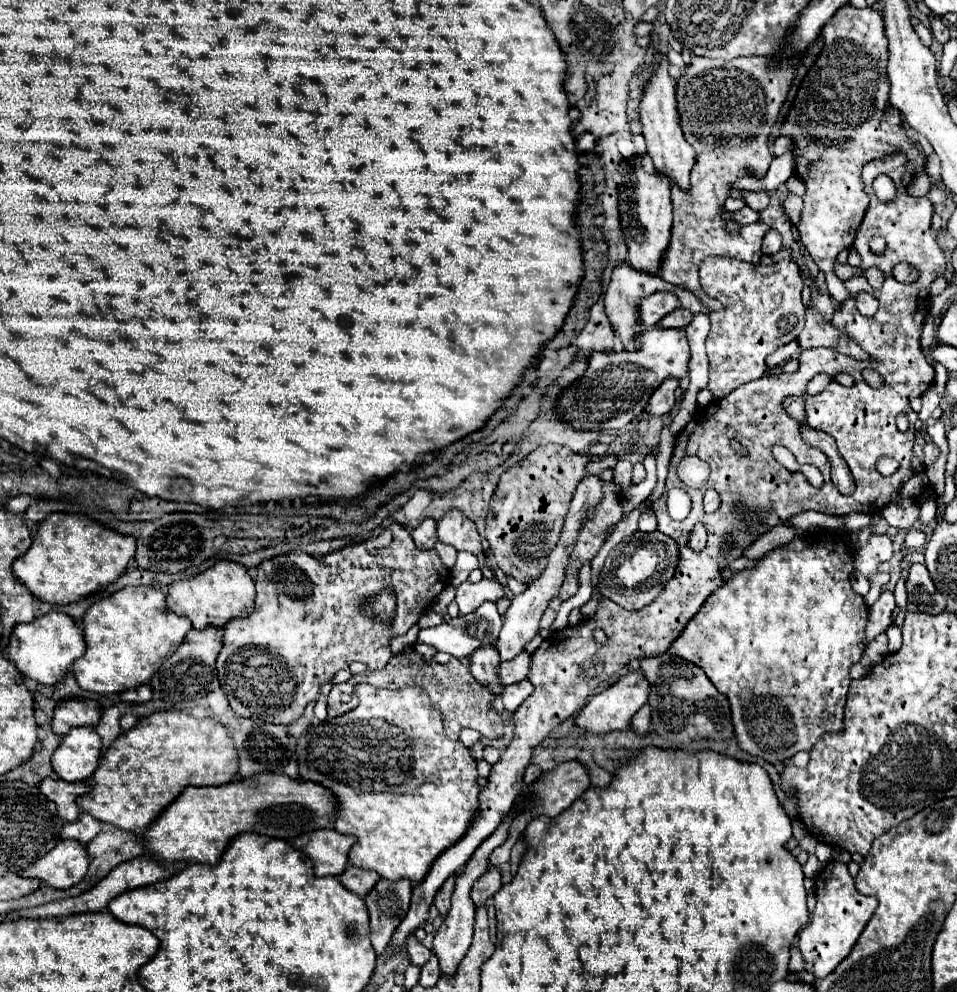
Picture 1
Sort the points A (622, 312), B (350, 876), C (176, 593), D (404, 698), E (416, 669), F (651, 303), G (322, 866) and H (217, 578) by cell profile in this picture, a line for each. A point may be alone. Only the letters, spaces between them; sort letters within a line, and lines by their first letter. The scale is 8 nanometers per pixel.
A
B
C H
D
E
F
G

